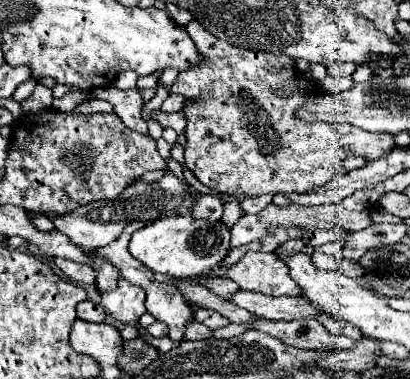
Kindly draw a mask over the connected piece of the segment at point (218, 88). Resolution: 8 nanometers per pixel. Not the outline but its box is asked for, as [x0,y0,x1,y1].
[172,21,394,227]

